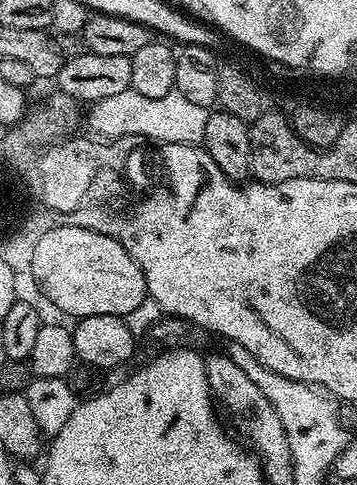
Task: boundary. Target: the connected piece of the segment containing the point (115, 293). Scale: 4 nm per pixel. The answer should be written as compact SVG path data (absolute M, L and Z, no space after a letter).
M60 225L45 232L34 250L33 276L41 292L76 320L103 314L125 316L148 297L146 280L130 252L109 234L77 226Z

